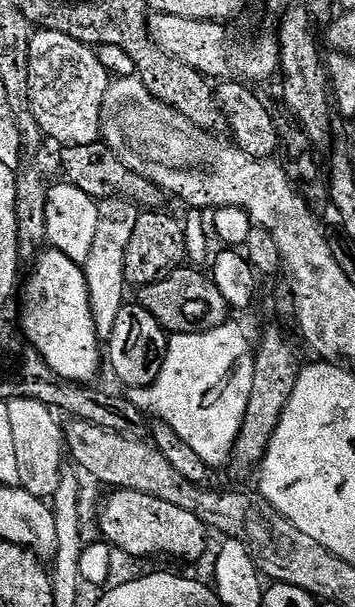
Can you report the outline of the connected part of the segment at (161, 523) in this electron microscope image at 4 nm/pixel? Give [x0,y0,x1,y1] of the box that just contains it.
[98,489,208,562]

